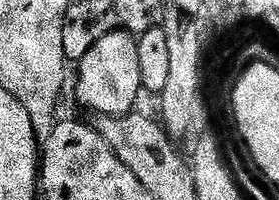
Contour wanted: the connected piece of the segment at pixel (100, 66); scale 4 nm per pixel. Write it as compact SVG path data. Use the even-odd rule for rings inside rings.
M112 32L107 38L99 38L91 50L79 61L81 68L77 72L77 100L85 108L97 112L98 117L127 116L134 111L137 104L137 95L142 95L141 75L139 74L138 37L128 32Z

